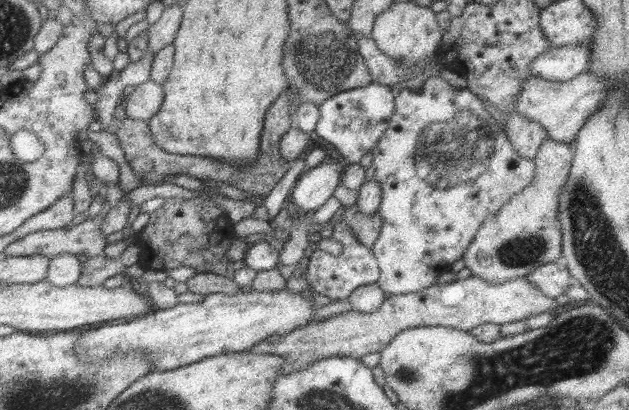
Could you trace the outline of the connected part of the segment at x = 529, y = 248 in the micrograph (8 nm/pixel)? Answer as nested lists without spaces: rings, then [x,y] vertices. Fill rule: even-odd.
[[[544,139],[539,146],[535,164],[535,175],[532,182],[518,194],[503,204],[490,218],[487,218],[474,235],[472,242],[461,254],[464,267],[470,271],[470,276],[478,277],[482,281],[500,284],[500,282],[526,277],[534,268],[546,263],[554,262],[561,256],[561,234],[557,219],[558,193],[561,184],[566,180],[570,168],[571,147],[569,143],[554,142]]]

